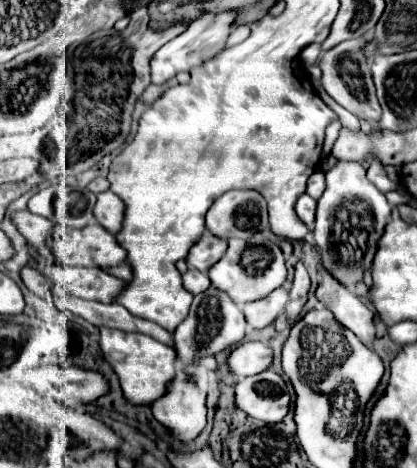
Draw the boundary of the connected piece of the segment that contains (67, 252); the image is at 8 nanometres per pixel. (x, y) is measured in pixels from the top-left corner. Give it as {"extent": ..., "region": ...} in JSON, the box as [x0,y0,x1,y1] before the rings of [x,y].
{"extent":[51,225,125,267],"region":[[[55,225],[51,249],[63,265],[73,267],[117,267],[125,261],[125,249],[115,235],[101,225],[87,225],[73,229],[69,225]]]}

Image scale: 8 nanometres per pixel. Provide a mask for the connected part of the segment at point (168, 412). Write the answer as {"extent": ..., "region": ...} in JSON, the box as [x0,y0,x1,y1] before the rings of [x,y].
{"extent":[151,377,207,441],"region":[[[175,377],[169,381],[163,397],[151,403],[153,417],[173,431],[181,441],[195,439],[205,427],[207,393],[193,377]]]}

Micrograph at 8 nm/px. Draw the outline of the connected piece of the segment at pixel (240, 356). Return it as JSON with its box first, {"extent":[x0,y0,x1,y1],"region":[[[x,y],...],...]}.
{"extent":[227,341,273,377],"region":[[[253,341],[237,345],[231,351],[227,365],[231,373],[235,373],[237,377],[249,377],[265,371],[271,365],[271,361],[273,361],[273,351],[265,343]]]}

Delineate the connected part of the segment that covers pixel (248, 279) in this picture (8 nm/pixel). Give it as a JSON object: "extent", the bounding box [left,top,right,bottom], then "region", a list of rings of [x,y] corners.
{"extent":[209,237,287,305],"region":[[[233,237],[233,239],[229,239],[229,249],[223,255],[223,259],[217,261],[209,269],[211,283],[217,289],[225,291],[237,305],[243,305],[247,301],[255,301],[255,299],[269,295],[273,289],[277,289],[285,283],[285,277],[287,277],[287,269],[285,269],[283,253],[281,253],[279,245],[275,245],[269,239],[263,245],[247,245],[243,239]]]}

